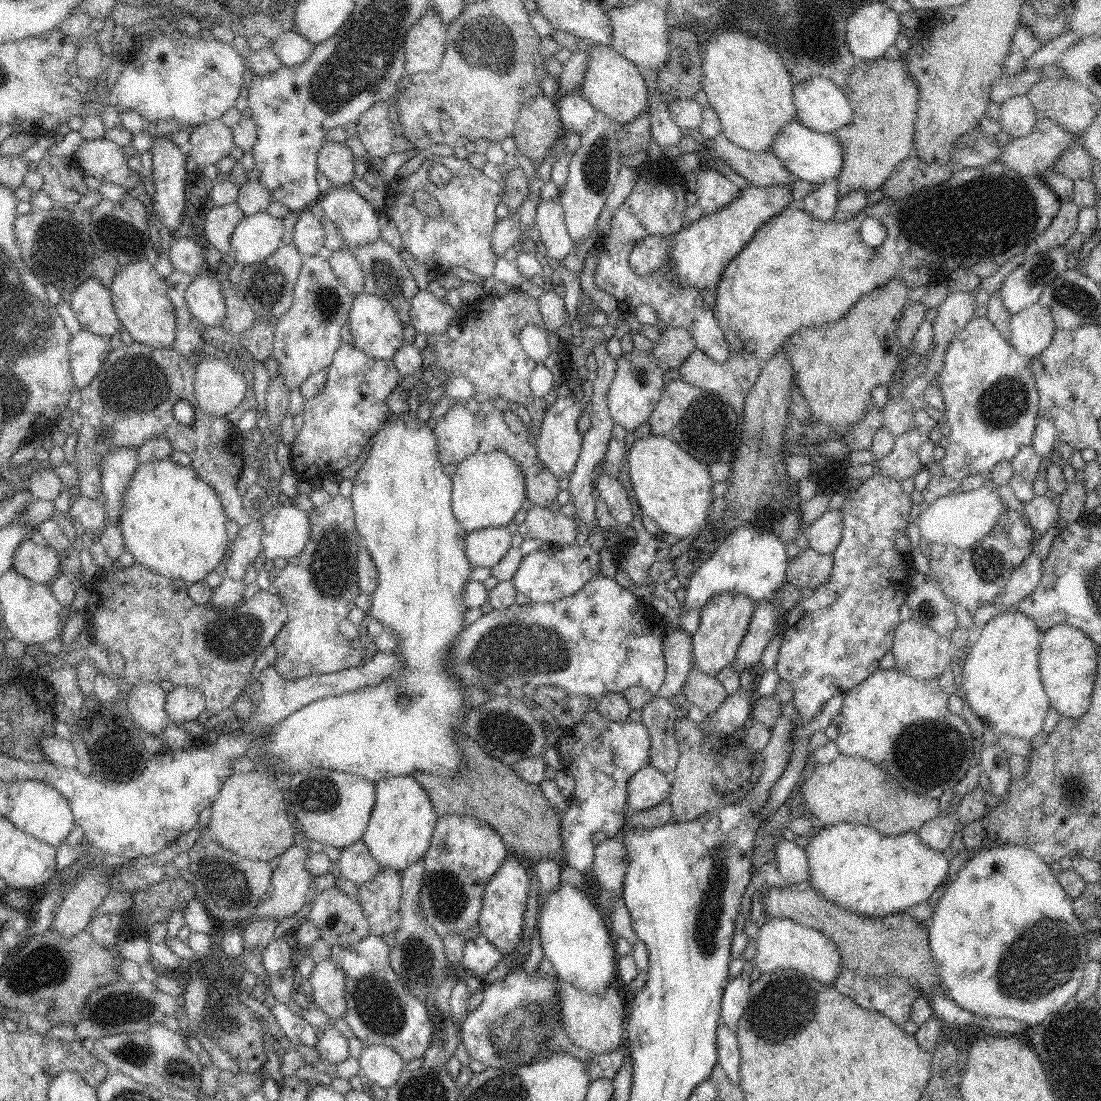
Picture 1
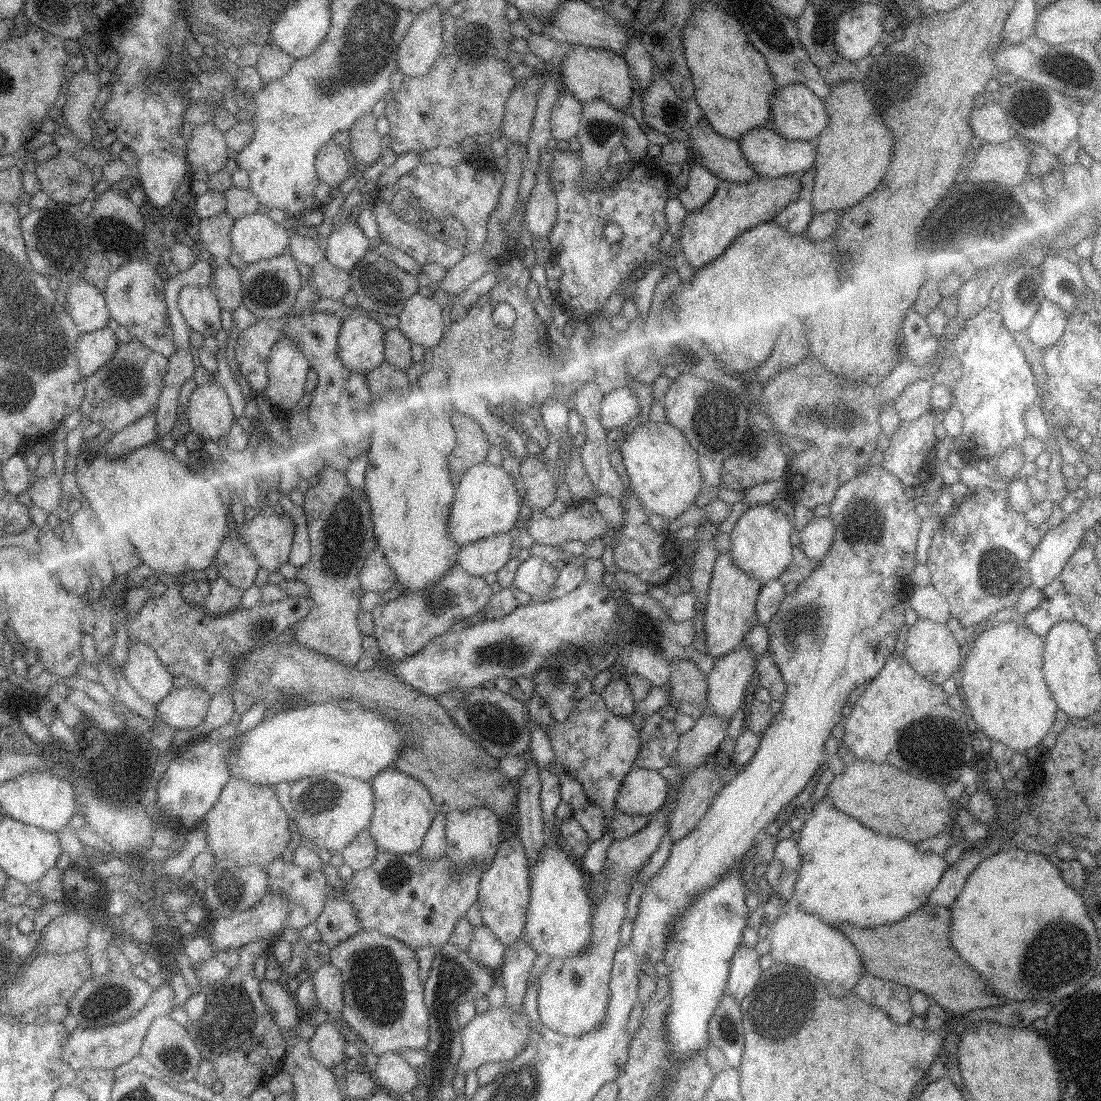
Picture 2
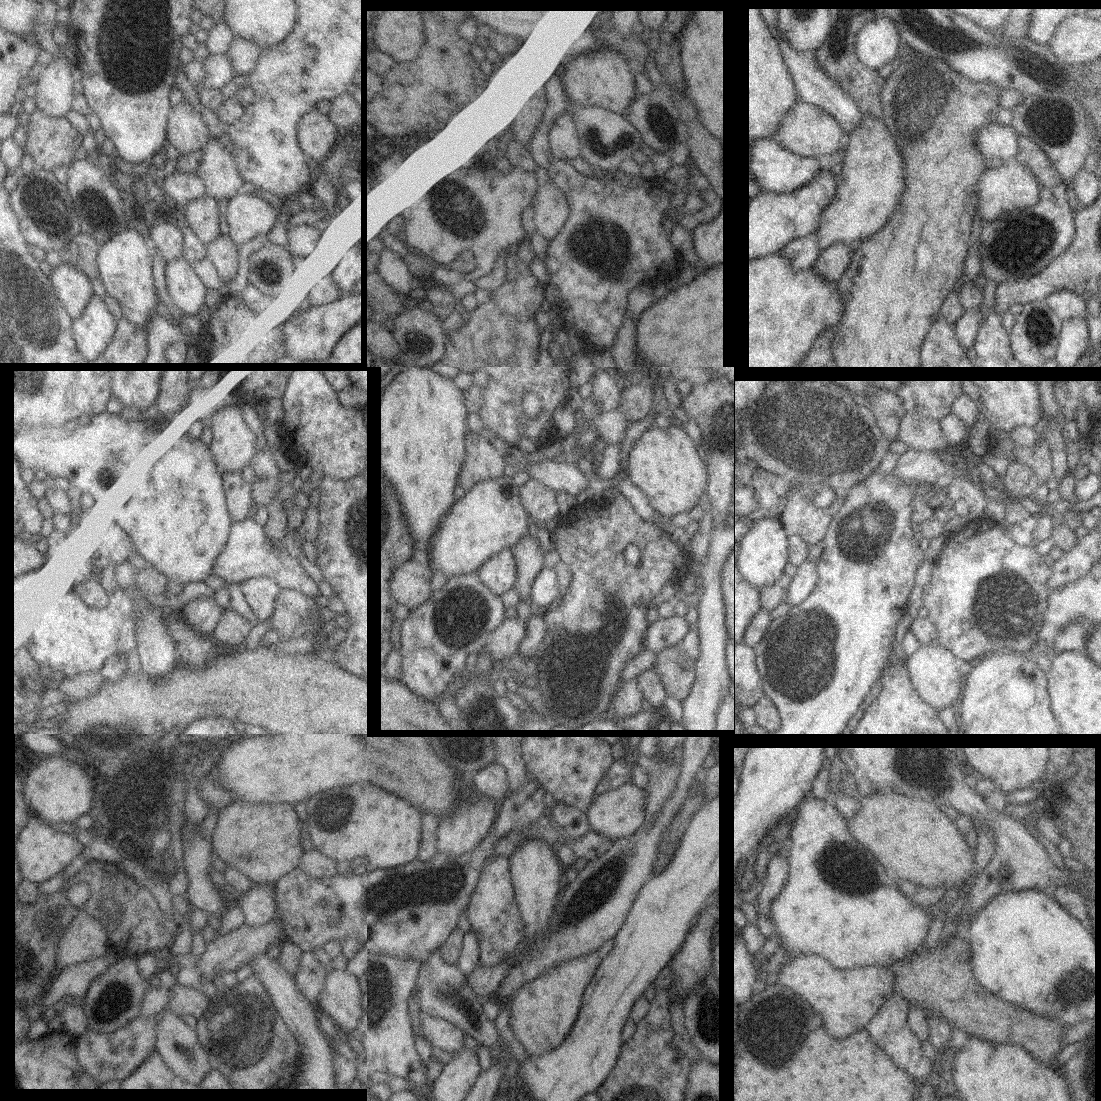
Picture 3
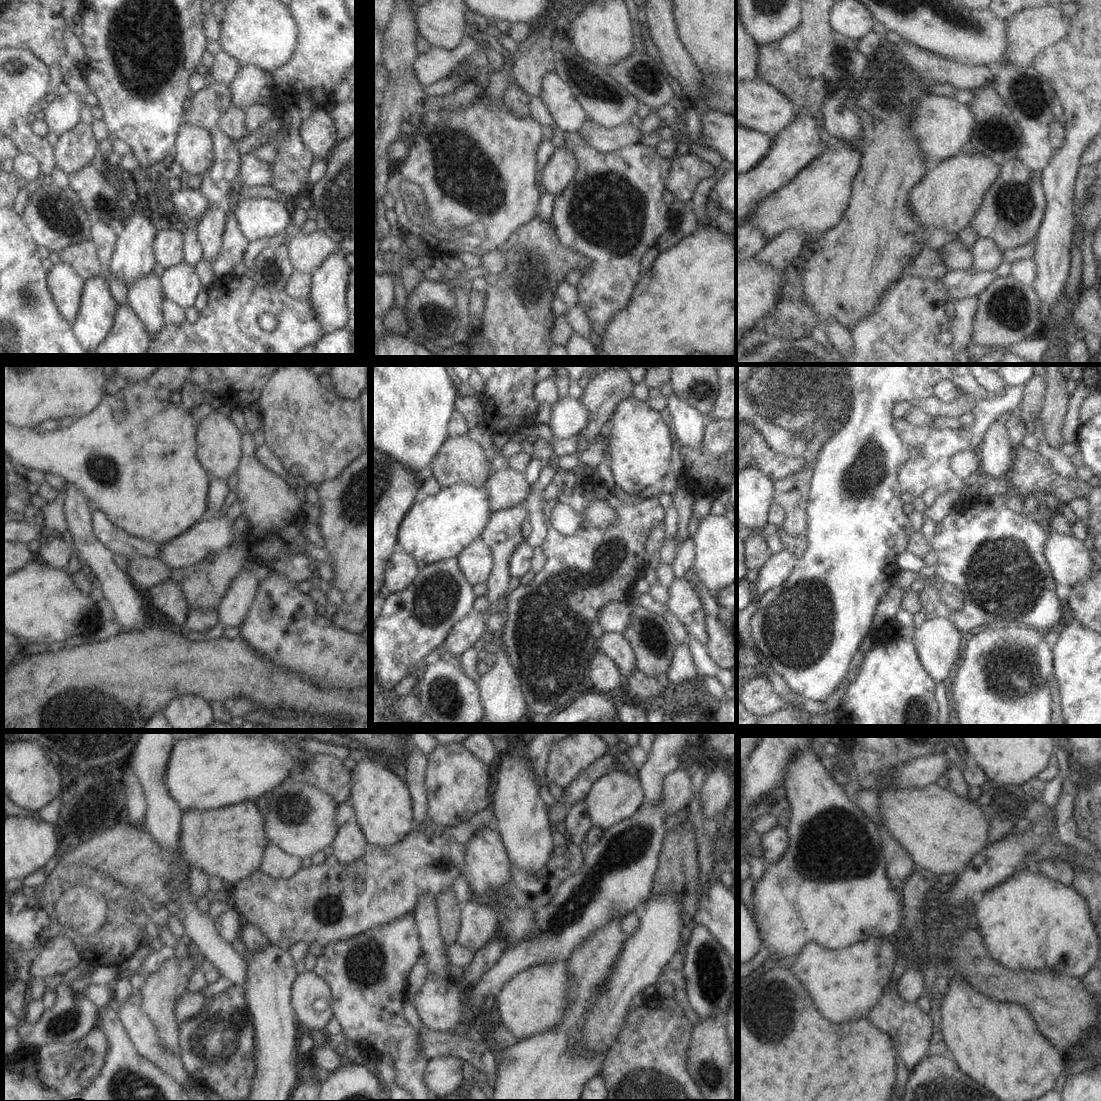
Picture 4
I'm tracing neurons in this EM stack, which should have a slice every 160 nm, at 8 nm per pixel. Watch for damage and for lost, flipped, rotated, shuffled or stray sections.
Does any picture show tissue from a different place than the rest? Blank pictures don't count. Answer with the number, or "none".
none

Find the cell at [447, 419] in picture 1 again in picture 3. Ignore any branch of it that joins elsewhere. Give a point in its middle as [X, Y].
[482, 462]

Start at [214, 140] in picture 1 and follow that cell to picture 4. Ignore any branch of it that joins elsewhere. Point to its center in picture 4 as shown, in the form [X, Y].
[195, 150]

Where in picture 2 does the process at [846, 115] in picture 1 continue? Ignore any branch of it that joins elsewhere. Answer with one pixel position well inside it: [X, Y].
[797, 114]

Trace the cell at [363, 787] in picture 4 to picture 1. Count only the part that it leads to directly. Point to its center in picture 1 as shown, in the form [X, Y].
[403, 822]

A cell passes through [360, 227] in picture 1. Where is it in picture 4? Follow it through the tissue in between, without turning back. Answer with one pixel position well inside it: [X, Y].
[327, 298]

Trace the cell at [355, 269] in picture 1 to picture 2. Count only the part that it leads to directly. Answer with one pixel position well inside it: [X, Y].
[328, 283]

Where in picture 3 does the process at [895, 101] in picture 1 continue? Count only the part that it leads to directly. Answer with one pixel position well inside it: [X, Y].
[873, 175]

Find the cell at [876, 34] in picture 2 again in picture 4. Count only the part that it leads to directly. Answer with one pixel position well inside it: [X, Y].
[847, 17]

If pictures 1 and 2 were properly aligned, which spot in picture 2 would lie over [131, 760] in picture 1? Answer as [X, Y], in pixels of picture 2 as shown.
[138, 757]

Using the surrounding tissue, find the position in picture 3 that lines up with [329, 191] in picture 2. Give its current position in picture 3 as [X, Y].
[315, 169]

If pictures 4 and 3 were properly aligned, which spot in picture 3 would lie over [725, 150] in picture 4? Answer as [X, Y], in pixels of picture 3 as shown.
[717, 184]

